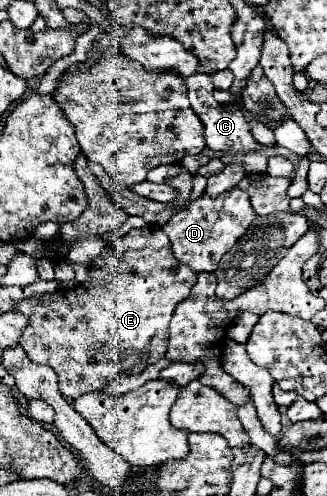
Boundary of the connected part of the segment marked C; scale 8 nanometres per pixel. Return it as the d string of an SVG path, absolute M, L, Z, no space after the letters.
M194 74L186 78L188 84L188 98L190 98L190 106L192 110L198 114L198 118L204 124L204 138L206 138L206 146L210 150L222 150L222 152L260 152L264 146L260 146L252 134L250 128L246 124L246 112L244 108L238 106L222 106L212 98L212 86L208 84L208 74Z

